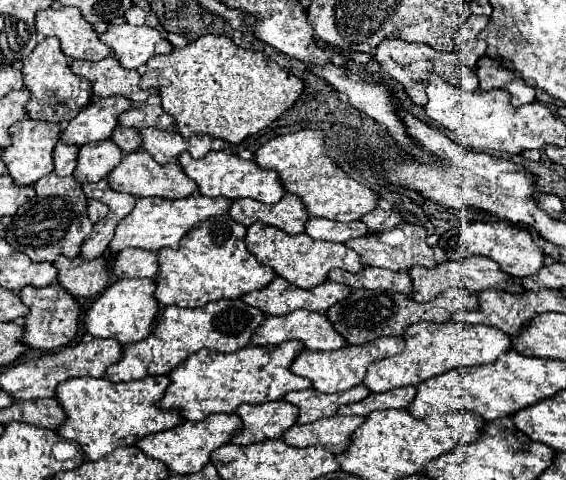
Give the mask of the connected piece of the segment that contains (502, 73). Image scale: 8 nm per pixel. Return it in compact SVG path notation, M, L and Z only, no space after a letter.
M485 55L477 63L475 71L477 71L477 77L479 77L479 87L485 89L485 91L487 89L493 89L493 87L499 87L499 89L505 89L507 91L511 87L511 83L515 81L513 71L507 69L507 67L503 67L499 63L499 59L489 57L489 55Z

